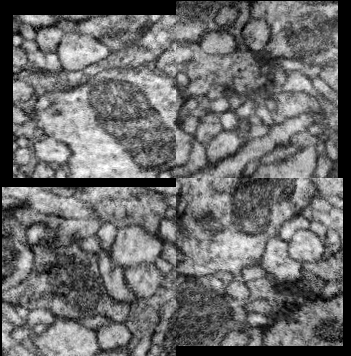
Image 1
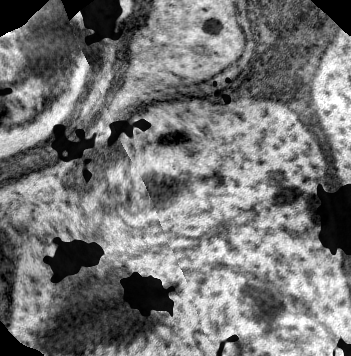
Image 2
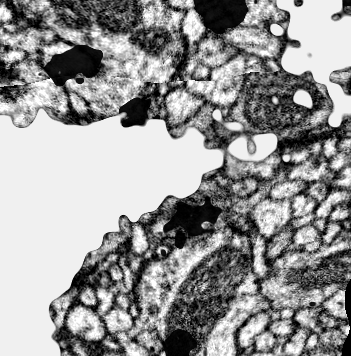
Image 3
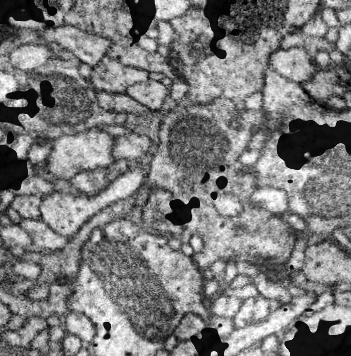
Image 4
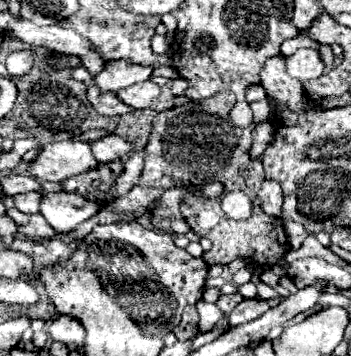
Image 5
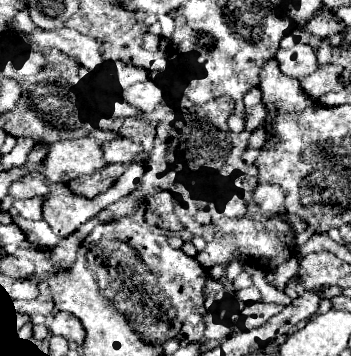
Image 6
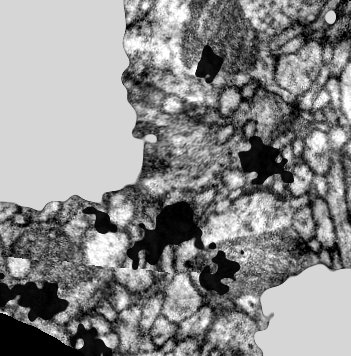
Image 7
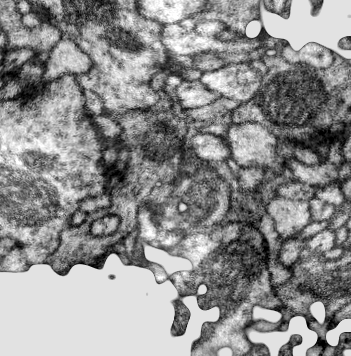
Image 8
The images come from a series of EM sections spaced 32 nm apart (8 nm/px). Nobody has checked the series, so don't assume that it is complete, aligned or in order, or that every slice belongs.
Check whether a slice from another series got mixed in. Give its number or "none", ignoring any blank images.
2

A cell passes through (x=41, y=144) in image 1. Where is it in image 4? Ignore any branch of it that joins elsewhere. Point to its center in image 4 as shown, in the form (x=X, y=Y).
(x=75, y=324)

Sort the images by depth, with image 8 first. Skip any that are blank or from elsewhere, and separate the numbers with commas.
8, 3, 7, 4, 6, 5, 1

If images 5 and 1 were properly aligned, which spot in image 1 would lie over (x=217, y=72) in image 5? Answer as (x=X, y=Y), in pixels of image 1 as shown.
(x=218, y=251)

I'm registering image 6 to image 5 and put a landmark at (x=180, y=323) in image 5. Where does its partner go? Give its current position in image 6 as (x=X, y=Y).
(x=181, y=331)

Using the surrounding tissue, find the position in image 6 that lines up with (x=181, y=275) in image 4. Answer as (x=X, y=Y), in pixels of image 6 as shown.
(x=183, y=276)

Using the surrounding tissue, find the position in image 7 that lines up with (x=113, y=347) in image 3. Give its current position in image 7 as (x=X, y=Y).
(x=325, y=185)

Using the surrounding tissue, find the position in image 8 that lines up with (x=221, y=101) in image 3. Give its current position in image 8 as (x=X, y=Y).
(x=239, y=95)

